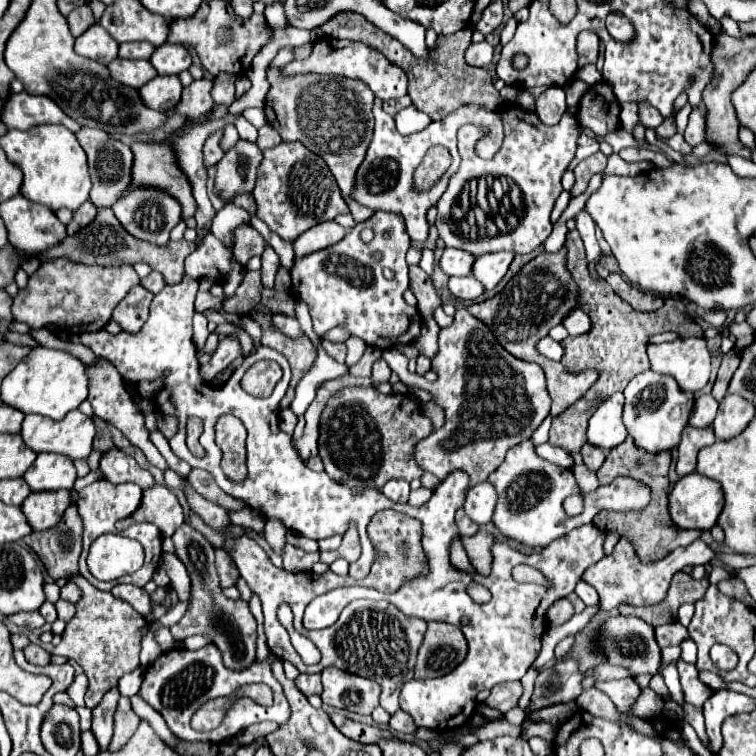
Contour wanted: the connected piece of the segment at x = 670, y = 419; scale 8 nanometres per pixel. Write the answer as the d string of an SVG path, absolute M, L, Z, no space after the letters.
M647 370L635 376L625 388L623 420L625 420L627 432L629 436L635 438L635 444L639 448L645 448L649 452L671 450L679 444L681 432L687 426L689 414L693 410L693 402L695 402L695 396L691 392L681 390L673 376Z

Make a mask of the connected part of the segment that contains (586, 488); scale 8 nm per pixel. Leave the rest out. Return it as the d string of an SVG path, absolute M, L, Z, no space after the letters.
M585 464L573 466L573 474L577 476L577 482L581 484L581 492L591 492L591 490L597 490L599 488L597 474L593 470L589 470Z

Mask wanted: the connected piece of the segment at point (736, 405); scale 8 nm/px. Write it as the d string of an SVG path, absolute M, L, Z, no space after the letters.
M727 394L719 404L719 412L713 420L713 430L719 440L731 440L739 436L755 416L755 406L739 394Z

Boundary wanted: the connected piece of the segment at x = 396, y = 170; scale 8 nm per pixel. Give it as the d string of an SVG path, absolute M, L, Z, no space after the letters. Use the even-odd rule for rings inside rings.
M375 98L373 116L375 116L375 132L373 132L373 140L369 144L367 156L365 156L359 172L357 172L357 184L355 184L355 190L353 190L353 198L359 204L363 204L363 206L367 206L371 210L387 210L387 212L401 214L405 218L405 222L407 222L407 232L409 232L411 238L427 238L427 232L429 232L429 226L427 226L427 220L425 220L427 210L437 204L437 200L447 190L449 178L459 168L457 130L463 124L487 127L489 134L476 143L475 152L484 159L491 159L500 149L504 138L501 116L497 112L489 112L489 110L481 108L479 104L471 102L471 104L461 106L455 112L451 112L449 116L445 116L445 118L441 118L437 122L431 122L425 130L421 130L417 134L411 134L411 136L403 136L403 134L397 132L393 118L381 108L381 100L379 98ZM435 144L441 144L441 146L445 146L449 150L449 154L453 156L453 166L449 166L449 170L445 172L445 178L441 178L437 182L437 188L431 188L429 192L413 192L413 188L411 188L411 176L413 176L415 168L421 164L425 152L431 146L435 146Z

